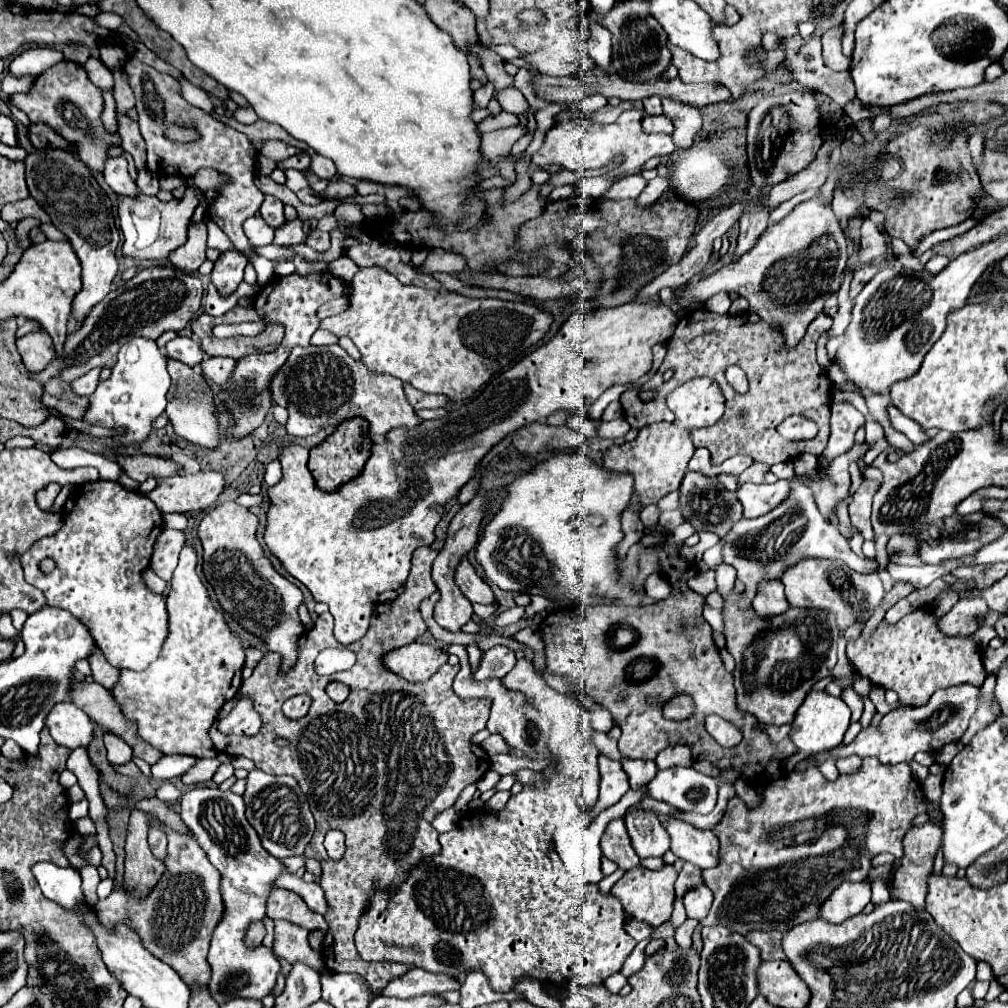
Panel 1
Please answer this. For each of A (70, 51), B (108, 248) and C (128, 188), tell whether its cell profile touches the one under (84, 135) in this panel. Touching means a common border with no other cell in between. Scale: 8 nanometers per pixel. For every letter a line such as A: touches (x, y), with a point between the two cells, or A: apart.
A: touches (73, 61)
B: touches (83, 161)
C: touches (104, 164)

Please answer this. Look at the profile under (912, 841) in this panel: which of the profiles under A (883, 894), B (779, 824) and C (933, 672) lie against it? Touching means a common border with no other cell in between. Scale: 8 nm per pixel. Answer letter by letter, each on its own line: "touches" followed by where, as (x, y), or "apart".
A: touches (888, 889)
B: touches (902, 843)
C: apart

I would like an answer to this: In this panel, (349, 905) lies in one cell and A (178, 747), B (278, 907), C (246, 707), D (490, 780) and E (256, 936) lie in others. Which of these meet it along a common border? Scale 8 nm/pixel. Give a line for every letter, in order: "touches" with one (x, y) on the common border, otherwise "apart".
A: touches (211, 738)
B: touches (325, 922)
C: touches (244, 735)
D: touches (482, 776)
E: apart

